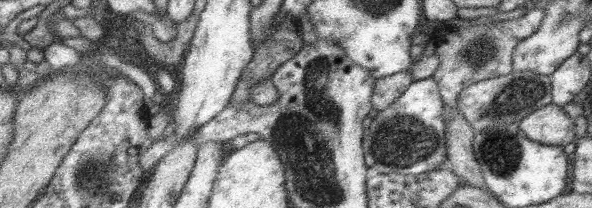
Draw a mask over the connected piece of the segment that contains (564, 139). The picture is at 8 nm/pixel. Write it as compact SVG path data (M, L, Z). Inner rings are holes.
M553 103L534 110L519 122L519 129L526 138L546 146L566 146L575 138L574 122Z

